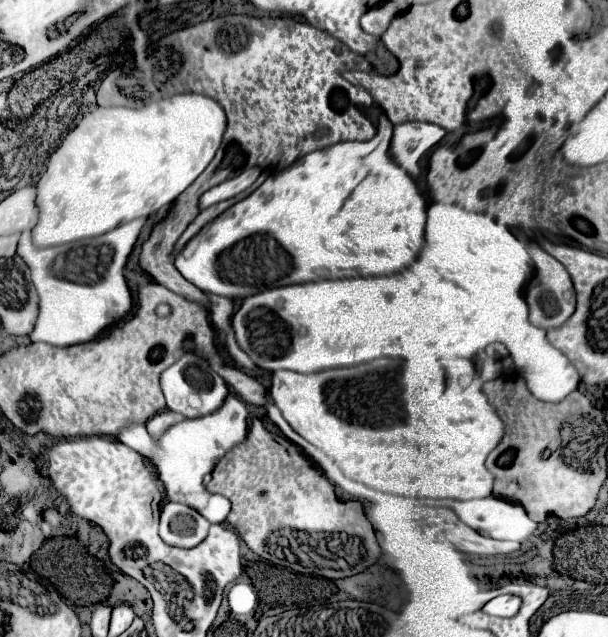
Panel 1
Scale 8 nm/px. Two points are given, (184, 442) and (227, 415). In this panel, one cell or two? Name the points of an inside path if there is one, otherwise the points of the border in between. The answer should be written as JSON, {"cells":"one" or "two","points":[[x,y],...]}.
{"cells":"one","points":[[207,434]]}

